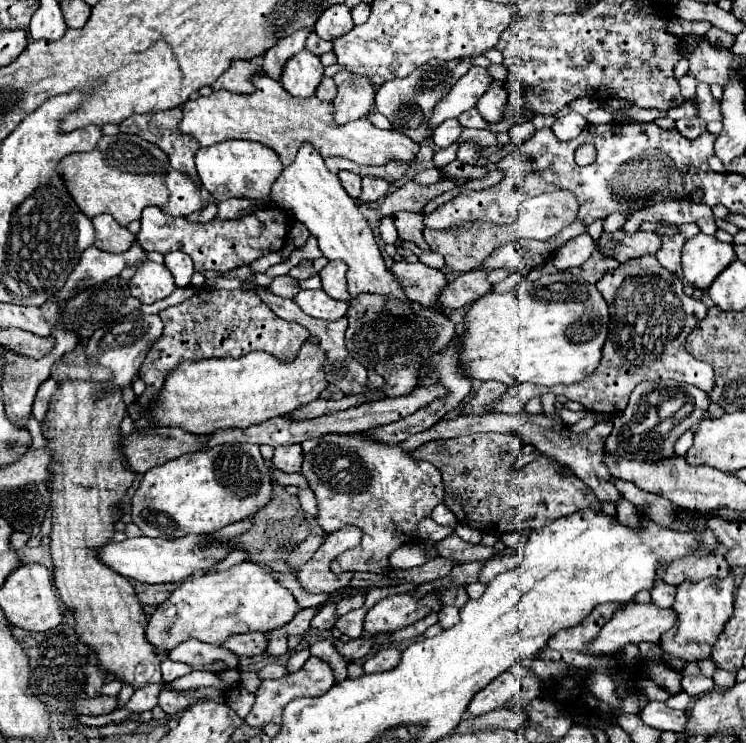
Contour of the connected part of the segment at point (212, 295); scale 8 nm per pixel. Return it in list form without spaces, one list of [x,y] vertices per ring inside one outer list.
[[[200,289],[194,297],[182,301],[180,305],[160,311],[164,333],[150,349],[144,359],[138,377],[146,383],[146,391],[138,397],[140,403],[152,401],[152,397],[162,389],[166,375],[180,363],[188,359],[208,359],[208,357],[242,357],[250,351],[266,351],[276,359],[294,361],[300,345],[310,337],[308,329],[298,323],[284,321],[268,309],[268,305],[252,291],[236,289]]]

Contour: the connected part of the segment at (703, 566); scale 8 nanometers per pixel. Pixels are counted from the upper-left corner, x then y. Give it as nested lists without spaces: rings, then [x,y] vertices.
[[[720,545],[714,555],[678,559],[660,573],[660,579],[666,583],[672,583],[672,585],[680,585],[682,581],[696,583],[706,577],[724,579],[724,577],[728,577],[728,571],[730,571],[730,565],[726,563],[724,555],[726,555],[726,549],[724,549],[724,545]]]

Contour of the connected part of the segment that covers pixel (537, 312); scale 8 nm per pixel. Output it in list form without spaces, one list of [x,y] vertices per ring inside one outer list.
[[[562,271],[552,273],[552,275],[542,275],[538,281],[522,279],[512,291],[508,291],[508,293],[490,291],[470,305],[470,309],[464,315],[464,331],[460,335],[460,365],[464,365],[464,369],[468,369],[468,377],[472,377],[476,381],[500,381],[506,387],[516,387],[520,383],[536,383],[536,385],[546,385],[546,387],[570,385],[570,383],[582,381],[598,367],[600,351],[602,351],[602,345],[606,341],[606,333],[608,333],[608,305],[604,303],[604,297],[596,289],[596,285],[590,285],[584,281],[578,281],[578,283],[576,281],[562,281]]]

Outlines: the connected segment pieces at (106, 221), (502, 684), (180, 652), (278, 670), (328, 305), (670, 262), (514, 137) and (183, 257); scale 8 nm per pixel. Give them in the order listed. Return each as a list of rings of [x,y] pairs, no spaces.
[[[98,215],[92,219],[96,227],[96,247],[108,253],[124,253],[134,245],[136,235],[132,235],[126,227],[118,225],[112,215]]]
[[[510,671],[502,673],[496,681],[492,681],[492,685],[486,685],[480,693],[476,693],[476,697],[468,705],[468,713],[478,717],[478,715],[484,715],[484,713],[488,713],[492,709],[500,709],[518,691],[520,691],[518,679]]]
[[[184,641],[180,643],[176,649],[172,649],[168,653],[168,657],[172,661],[180,661],[180,663],[186,663],[186,665],[210,665],[210,663],[216,663],[216,661],[224,661],[228,667],[236,667],[240,663],[240,657],[224,647],[216,647],[216,645],[208,645],[208,643],[202,643],[202,641]]]
[[[266,665],[262,671],[258,671],[258,675],[260,675],[260,679],[280,679],[280,677],[284,677],[286,675],[286,669],[284,669],[284,665]]]
[[[310,289],[300,291],[294,297],[294,301],[310,317],[324,319],[324,321],[336,321],[336,319],[344,317],[348,307],[350,307],[350,301],[336,301],[336,299],[328,297],[322,289],[318,289],[318,291],[310,291]]]
[[[682,233],[678,235],[672,235],[672,237],[662,237],[662,247],[660,251],[656,253],[656,259],[660,261],[660,265],[664,269],[668,269],[670,273],[678,273],[680,271],[680,251],[686,243],[686,237]]]
[[[524,121],[524,123],[518,123],[518,125],[514,125],[509,129],[509,137],[512,143],[516,143],[518,147],[520,145],[524,145],[526,141],[528,141],[528,137],[532,137],[532,133],[534,133],[536,129],[534,129],[534,125],[532,125],[532,121]]]
[[[178,251],[168,253],[168,255],[164,255],[164,263],[170,269],[170,273],[174,275],[178,287],[188,287],[190,285],[194,265],[192,265],[192,259],[186,253],[178,253]]]

